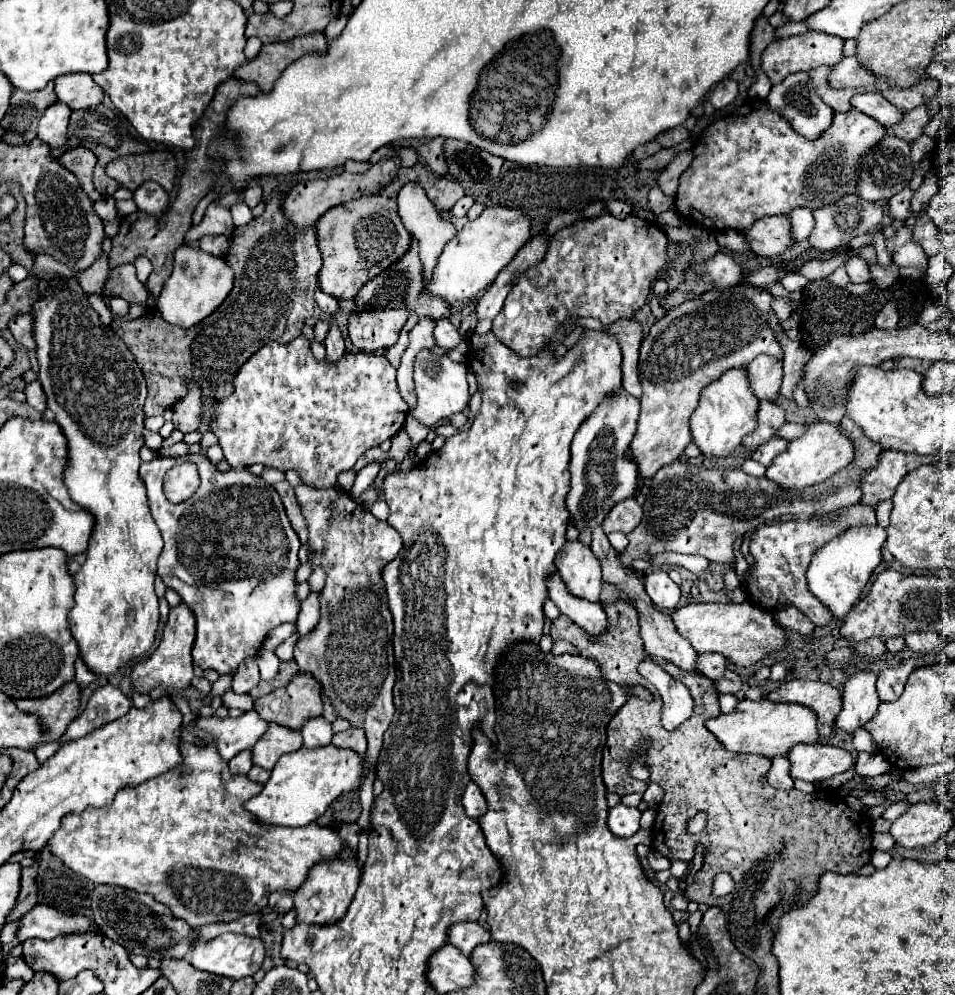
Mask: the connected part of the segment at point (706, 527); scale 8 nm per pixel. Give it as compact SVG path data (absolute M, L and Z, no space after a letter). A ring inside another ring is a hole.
M847 417L842 419L840 426L853 441L855 460L843 470L835 472L827 482L809 486L807 490L803 490L803 494L791 494L791 490L775 486L775 482L771 482L769 478L755 478L739 468L707 470L703 466L693 466L679 460L663 466L651 480L651 490L643 504L641 524L627 534L629 546L623 554L619 554L621 562L629 566L633 558L649 560L659 552L683 552L705 556L709 562L733 566L733 540L755 530L757 524L767 524L771 522L771 518L781 518L785 514L791 514L795 518L809 518L857 504L863 496L859 482L863 480L863 474L867 470L877 466L883 448L871 442Z

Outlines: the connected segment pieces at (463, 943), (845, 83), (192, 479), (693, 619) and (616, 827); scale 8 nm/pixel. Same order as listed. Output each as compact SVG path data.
M477 922L453 924L451 930L447 932L447 942L453 944L455 948L459 948L461 954L465 954L465 956L469 956L475 946L489 942L489 940L491 940L489 930L481 928Z
M855 56L843 58L841 62L837 62L835 66L831 66L831 74L829 74L829 86L839 90L839 88L857 88L857 86L869 86L869 84L877 84L877 86L885 86L885 82L881 78L875 78L875 74L869 74Z
M173 466L165 474L165 496L173 504L181 504L199 488L199 472L193 466Z
M749 602L743 604L687 604L672 615L677 632L691 642L695 652L719 652L739 668L749 668L773 652L787 646L785 630L777 624L771 612L759 610Z
M617 804L609 810L609 828L615 836L633 836L639 830L639 808L629 808L625 804Z

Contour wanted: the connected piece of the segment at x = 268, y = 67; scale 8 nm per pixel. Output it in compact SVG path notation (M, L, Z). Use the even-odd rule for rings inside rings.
M323 32L305 34L293 38L291 42L265 44L255 60L249 60L235 70L235 76L241 80L255 80L261 86L261 92L269 92L273 88L273 82L291 62L307 52L325 52L325 48L327 36Z

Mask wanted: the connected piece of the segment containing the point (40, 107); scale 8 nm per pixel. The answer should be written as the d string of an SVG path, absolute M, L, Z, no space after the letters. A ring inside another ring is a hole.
M53 82L37 92L15 90L11 96L11 106L1 120L1 126L7 130L1 140L7 144L29 144L37 136L39 118L55 100L57 96L53 90Z

